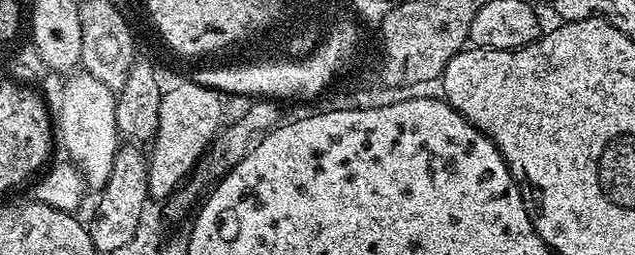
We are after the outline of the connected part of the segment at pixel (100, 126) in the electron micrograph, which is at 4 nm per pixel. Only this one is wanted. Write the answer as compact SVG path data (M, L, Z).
M83 70L72 73L61 92L59 110L55 112L57 136L67 152L66 157L76 165L86 187L99 192L106 186L119 147L116 124L116 93L97 78Z

